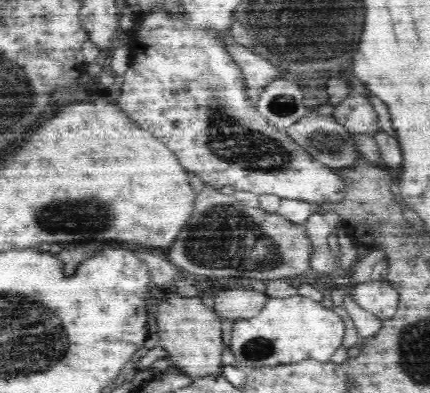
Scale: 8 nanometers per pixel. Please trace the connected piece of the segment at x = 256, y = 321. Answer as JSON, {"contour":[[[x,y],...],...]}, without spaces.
{"contour":[[[305,295],[290,297],[266,296],[262,309],[250,319],[239,319],[233,325],[229,351],[239,366],[248,369],[274,364],[298,363],[303,359],[330,362],[341,347],[347,325],[340,312],[323,307]]]}

